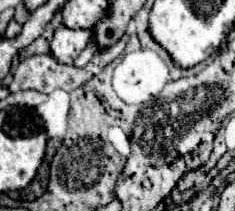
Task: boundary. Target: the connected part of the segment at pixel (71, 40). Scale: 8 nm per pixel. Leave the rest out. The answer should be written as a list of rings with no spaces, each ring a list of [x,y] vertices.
[[[61,26],[55,30],[51,42],[51,54],[63,64],[73,64],[73,60],[85,50],[89,38],[91,30],[71,30],[67,26]]]

